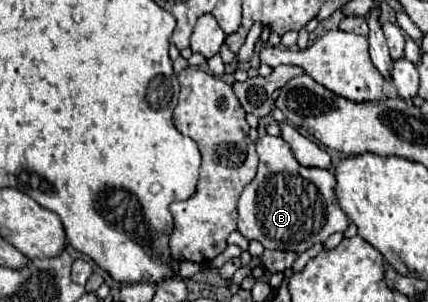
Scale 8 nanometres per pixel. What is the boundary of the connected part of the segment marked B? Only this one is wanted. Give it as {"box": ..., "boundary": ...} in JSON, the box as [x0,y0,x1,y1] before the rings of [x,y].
{"box":[237,135,349,253],"boundary":[[[265,135],[257,139],[257,153],[259,153],[259,171],[255,179],[243,189],[239,197],[239,221],[237,229],[247,241],[259,241],[265,249],[279,249],[279,251],[293,251],[303,253],[317,243],[325,243],[329,235],[343,233],[349,227],[345,213],[341,211],[337,197],[335,197],[335,175],[329,169],[319,167],[303,167],[293,157],[289,145],[281,137]]]}

